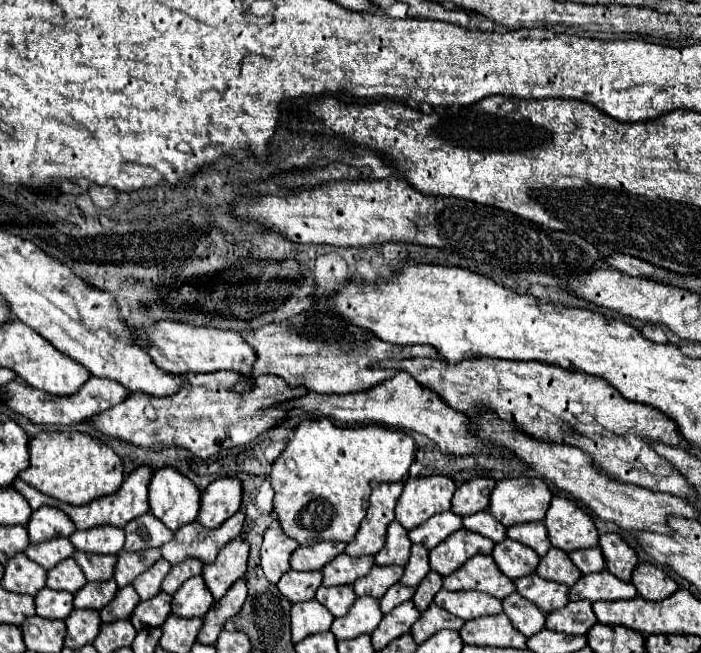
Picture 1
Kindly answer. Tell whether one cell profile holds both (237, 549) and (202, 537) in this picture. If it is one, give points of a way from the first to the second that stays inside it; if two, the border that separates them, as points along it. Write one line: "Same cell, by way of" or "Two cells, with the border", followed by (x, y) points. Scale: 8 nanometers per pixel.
Two cells, with the border (204, 563), (214, 562), (218, 552), (228, 542), (240, 537)

